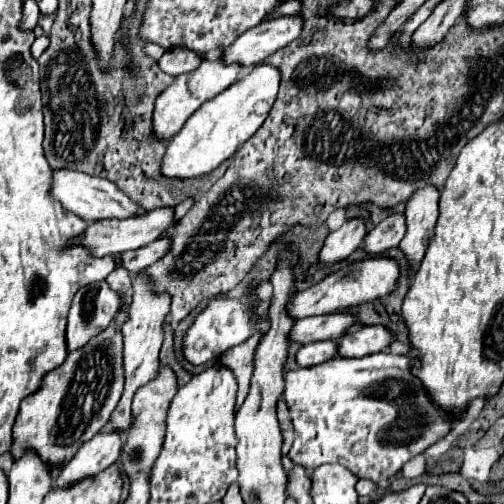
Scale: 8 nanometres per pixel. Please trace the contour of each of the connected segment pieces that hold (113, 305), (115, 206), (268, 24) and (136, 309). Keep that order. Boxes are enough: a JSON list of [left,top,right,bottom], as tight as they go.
[[68,282,118,350],[50,168,138,222],[224,14,304,66],[112,272,172,430]]

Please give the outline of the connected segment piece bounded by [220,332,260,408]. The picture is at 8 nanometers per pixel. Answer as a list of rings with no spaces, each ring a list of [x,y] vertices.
[[[256,332],[244,340],[244,344],[238,344],[236,348],[228,348],[228,352],[224,352],[224,356],[220,358],[220,362],[224,366],[228,366],[238,380],[238,400],[236,400],[236,408],[244,402],[246,394],[248,394],[248,386],[250,386],[250,376],[252,376],[252,356],[256,350],[260,338],[256,338]]]

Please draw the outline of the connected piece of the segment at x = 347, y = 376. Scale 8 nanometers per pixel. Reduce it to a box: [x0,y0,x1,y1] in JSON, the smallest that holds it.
[282,352,458,484]

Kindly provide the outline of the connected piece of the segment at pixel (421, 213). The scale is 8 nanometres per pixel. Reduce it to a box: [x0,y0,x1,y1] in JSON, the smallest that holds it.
[400,184,440,268]

